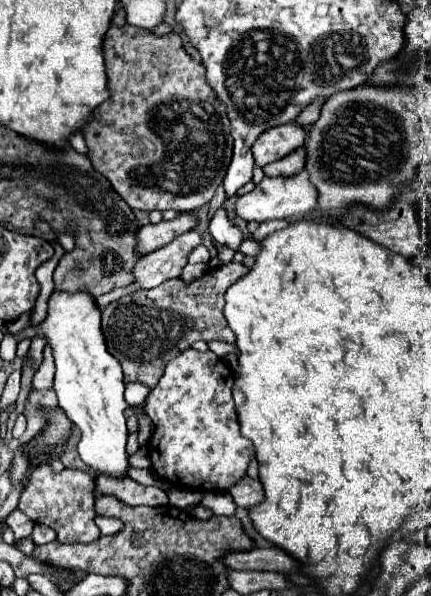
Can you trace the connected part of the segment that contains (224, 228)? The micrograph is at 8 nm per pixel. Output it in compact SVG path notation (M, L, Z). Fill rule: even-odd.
M218 209L210 221L210 235L220 243L220 245L228 245L232 249L238 249L240 241L242 241L242 233L240 229L228 219L224 209Z

